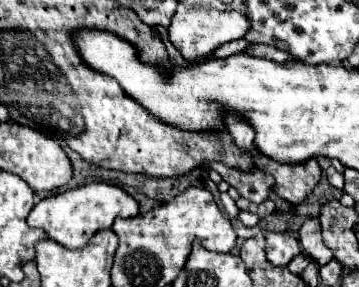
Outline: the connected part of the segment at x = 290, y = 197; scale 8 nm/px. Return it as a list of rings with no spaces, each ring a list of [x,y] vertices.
[[[253,152],[253,162],[259,170],[275,178],[275,194],[289,204],[305,202],[307,194],[311,194],[321,180],[321,168],[317,160],[307,160],[305,164],[281,164],[259,152]]]

